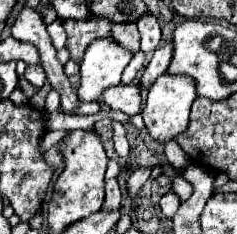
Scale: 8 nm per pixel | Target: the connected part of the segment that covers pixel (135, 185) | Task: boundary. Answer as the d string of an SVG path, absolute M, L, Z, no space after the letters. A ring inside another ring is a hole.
M140 167L140 169L128 179L128 193L130 193L130 197L132 197L134 207L136 207L136 193L138 193L138 189L148 181L150 173L152 173L150 167Z

